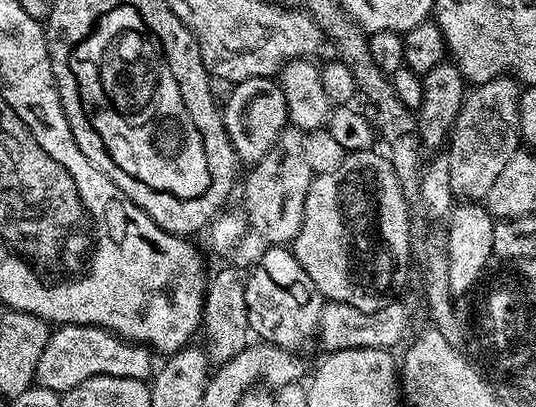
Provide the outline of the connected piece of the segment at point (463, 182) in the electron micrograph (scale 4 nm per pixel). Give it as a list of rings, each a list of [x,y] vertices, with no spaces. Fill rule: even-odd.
[[[510,75],[498,76],[484,84],[474,85],[464,95],[463,105],[451,128],[445,155],[449,158],[449,174],[456,197],[471,194],[471,202],[482,201],[493,190],[497,174],[505,170],[509,158],[520,151],[519,98],[520,81]],[[473,186],[473,188],[465,188]]]

